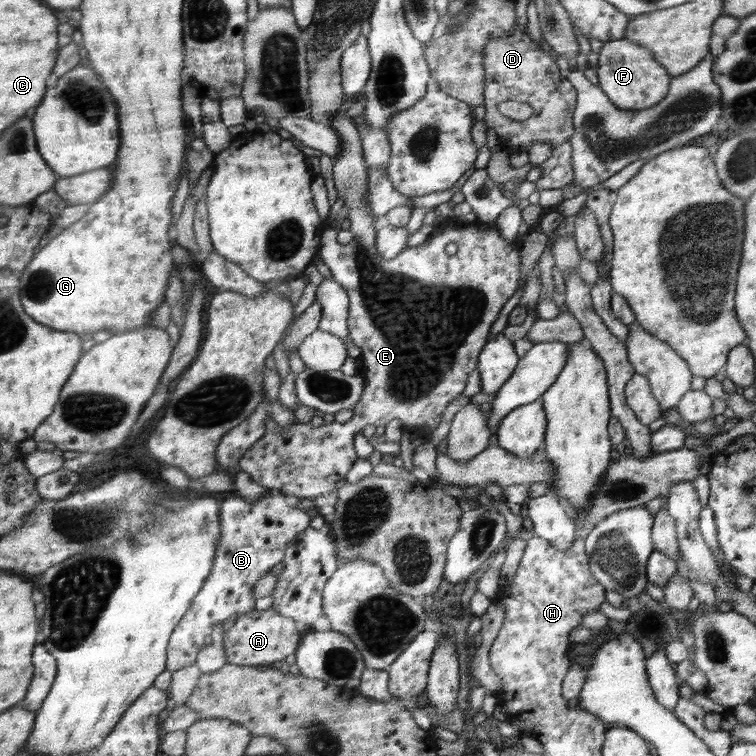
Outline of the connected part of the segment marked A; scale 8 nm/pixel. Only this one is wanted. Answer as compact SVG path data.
M254 610L236 618L236 622L223 634L226 662L238 666L258 666L285 660L300 645L300 636L292 618L277 614L274 610Z

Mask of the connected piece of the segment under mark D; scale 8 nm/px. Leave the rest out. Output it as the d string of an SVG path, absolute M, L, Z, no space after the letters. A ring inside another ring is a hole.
M516 26L516 30L508 32L508 36L492 39L484 45L484 57L485 127L496 132L502 150L509 154L527 152L535 142L551 142L556 147L572 138L575 133L574 112L578 104L578 91L574 88L570 90L570 82L558 72L552 54L544 52L526 34L526 29ZM504 101L529 104L532 108L531 117L523 122L511 121L498 110L499 104Z

